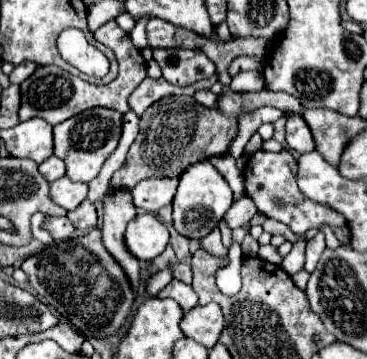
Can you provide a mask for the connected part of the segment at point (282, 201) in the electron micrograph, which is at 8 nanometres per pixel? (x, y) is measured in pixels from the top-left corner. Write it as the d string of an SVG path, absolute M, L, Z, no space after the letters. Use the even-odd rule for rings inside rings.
M259 149L255 155L249 157L247 165L245 165L245 193L247 197L253 199L253 203L257 205L257 211L261 211L263 215L277 219L285 225L289 225L293 229L293 233L301 235L307 229L321 229L323 225L337 229L337 227L345 227L345 217L329 207L321 207L319 203L309 203L309 199L305 199L305 195L301 195L299 187L297 187L297 161L291 155L291 151L283 149L279 153L269 153Z

